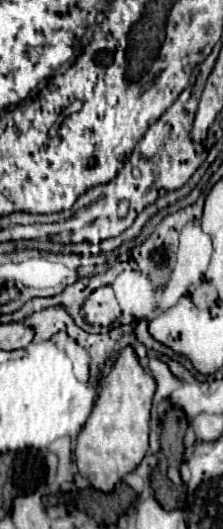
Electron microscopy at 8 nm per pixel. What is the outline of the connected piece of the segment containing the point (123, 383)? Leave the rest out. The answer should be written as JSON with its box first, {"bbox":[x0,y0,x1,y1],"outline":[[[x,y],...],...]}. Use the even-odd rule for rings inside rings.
{"bbox":[75,346,153,492],"outline":[[[131,346],[123,348],[111,372],[103,378],[101,392],[95,400],[91,418],[83,426],[75,444],[75,462],[79,474],[87,478],[93,488],[109,492],[119,480],[123,480],[141,464],[149,448],[149,412],[153,394],[153,376],[139,366],[139,360]],[[133,394],[139,394],[135,398],[141,398],[141,404],[129,404],[133,400]]]}

